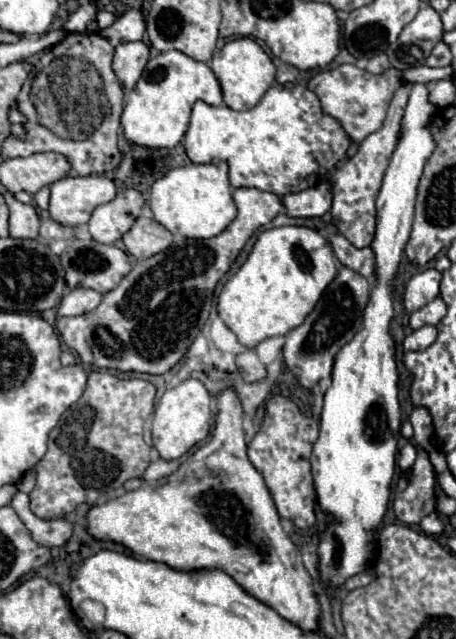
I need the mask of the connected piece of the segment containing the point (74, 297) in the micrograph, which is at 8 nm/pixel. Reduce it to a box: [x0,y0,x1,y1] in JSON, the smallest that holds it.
[58,288,102,316]

